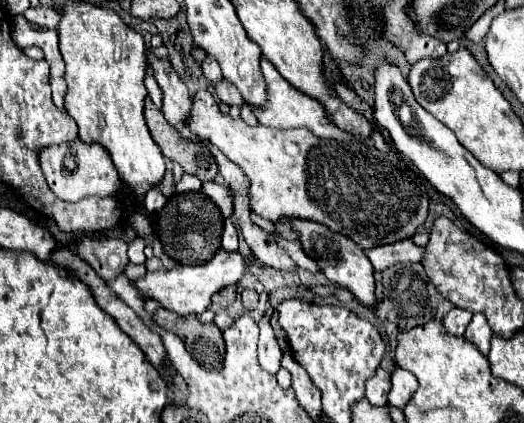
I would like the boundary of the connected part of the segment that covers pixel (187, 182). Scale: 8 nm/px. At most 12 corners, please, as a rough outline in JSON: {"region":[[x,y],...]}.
{"region":[[184,174],[174,184],[174,192],[200,190],[202,182],[196,176]]}

